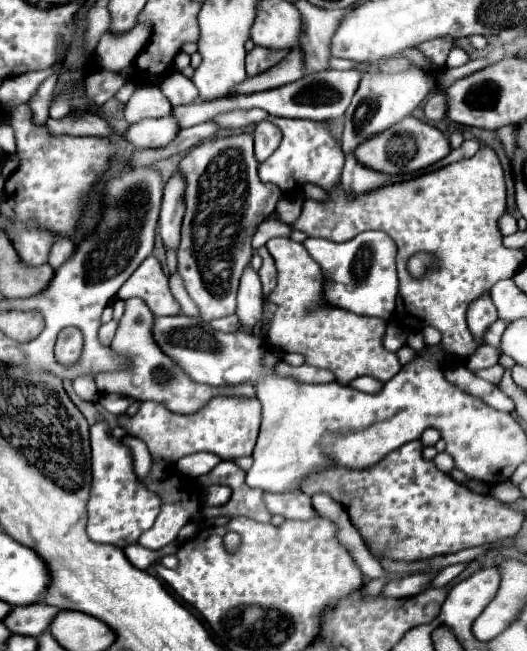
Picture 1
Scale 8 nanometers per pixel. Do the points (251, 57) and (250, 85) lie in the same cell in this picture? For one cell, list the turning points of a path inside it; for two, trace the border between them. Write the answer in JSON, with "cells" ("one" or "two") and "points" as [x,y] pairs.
{"cells":"two","points":[[247,77],[261,74],[272,68],[272,66],[279,64],[288,56],[291,49]]}

